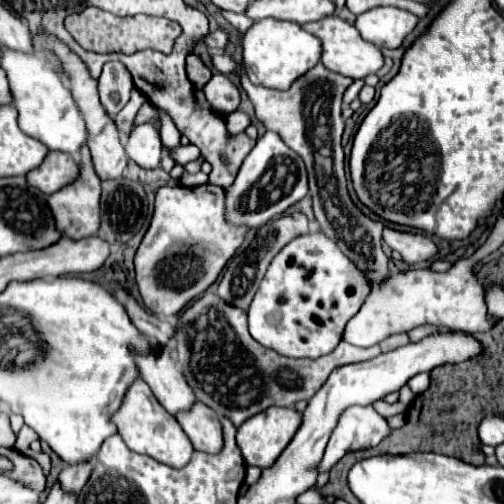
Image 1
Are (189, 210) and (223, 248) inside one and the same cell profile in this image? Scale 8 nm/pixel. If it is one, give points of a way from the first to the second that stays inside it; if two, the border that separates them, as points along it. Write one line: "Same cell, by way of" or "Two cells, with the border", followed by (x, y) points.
Same cell, by way of (201, 234)

